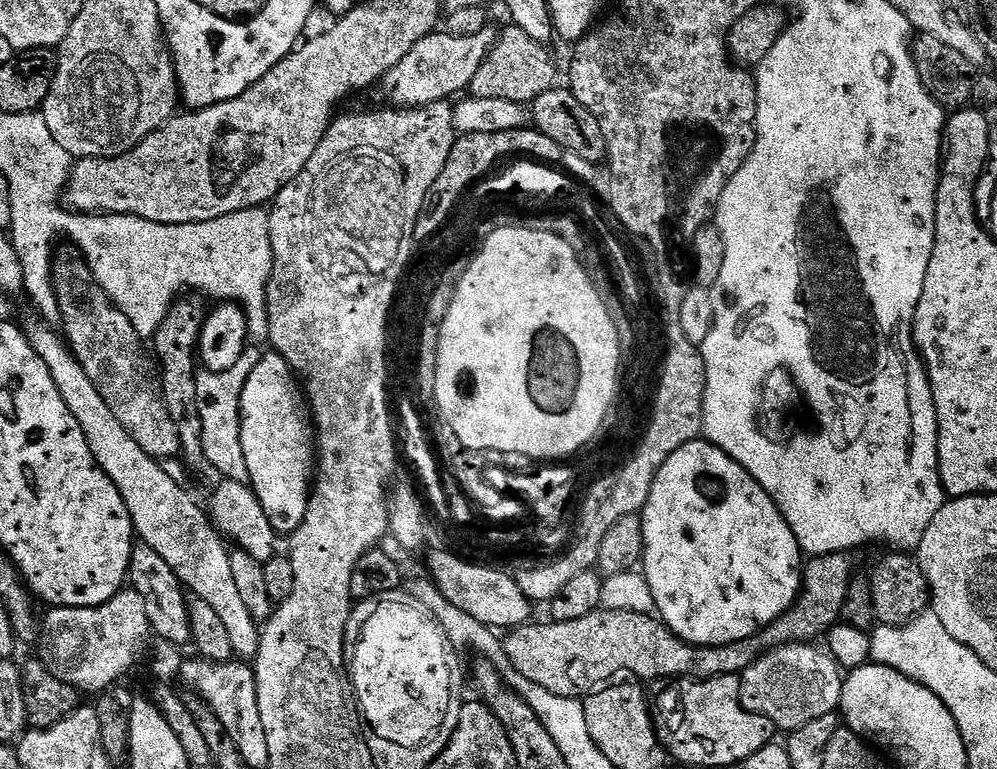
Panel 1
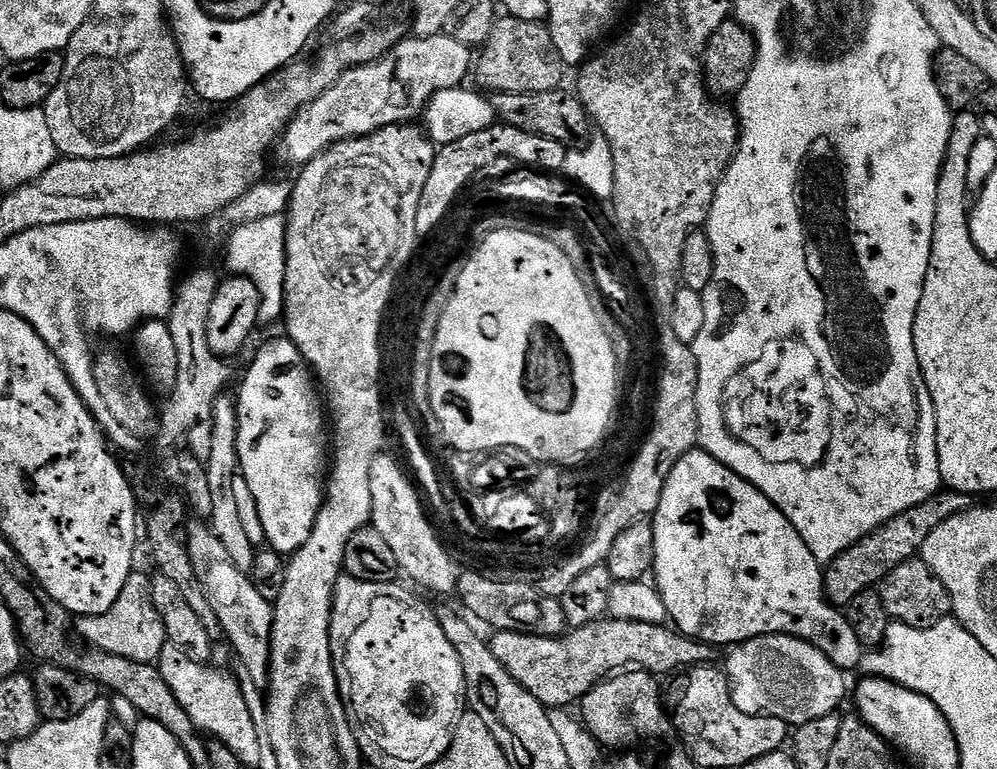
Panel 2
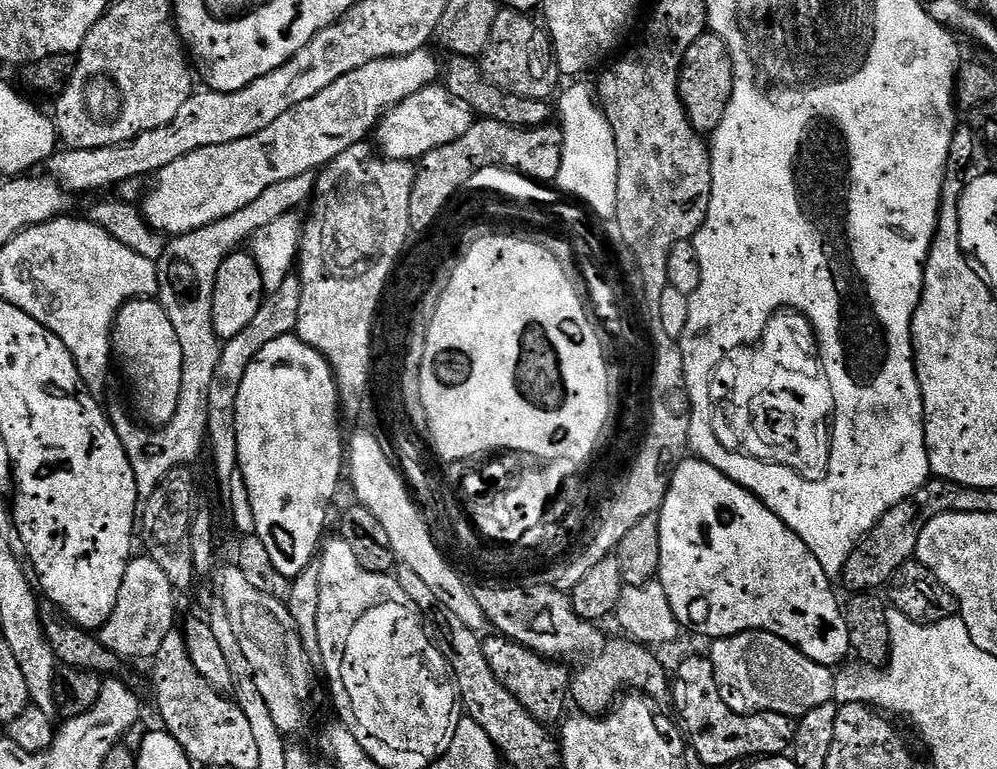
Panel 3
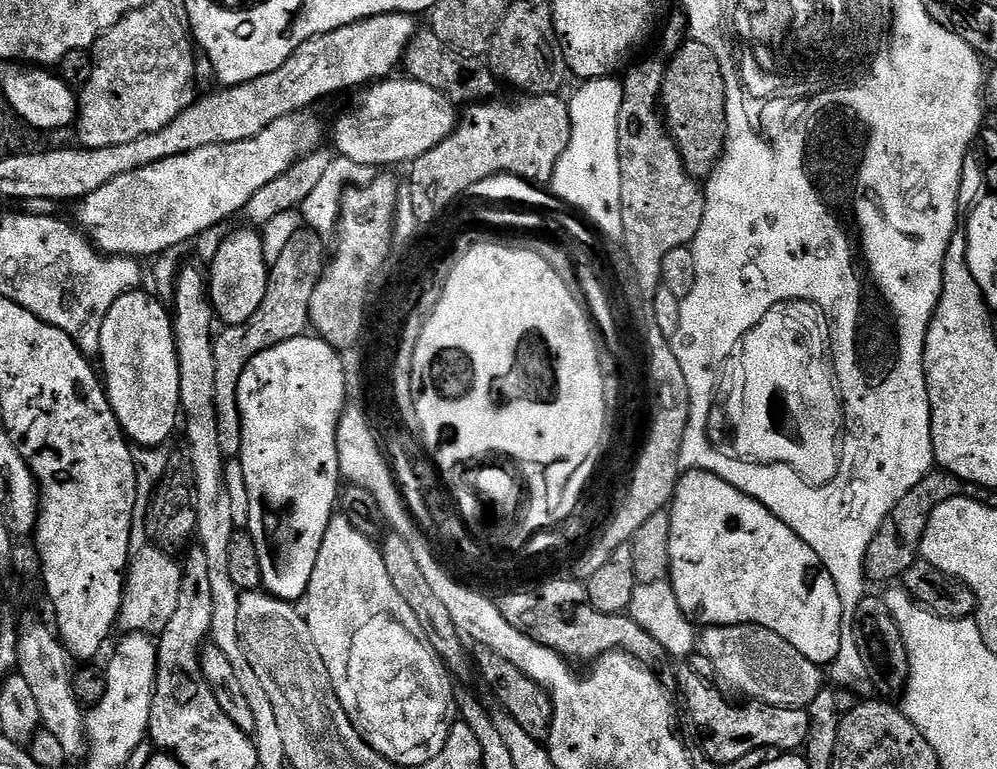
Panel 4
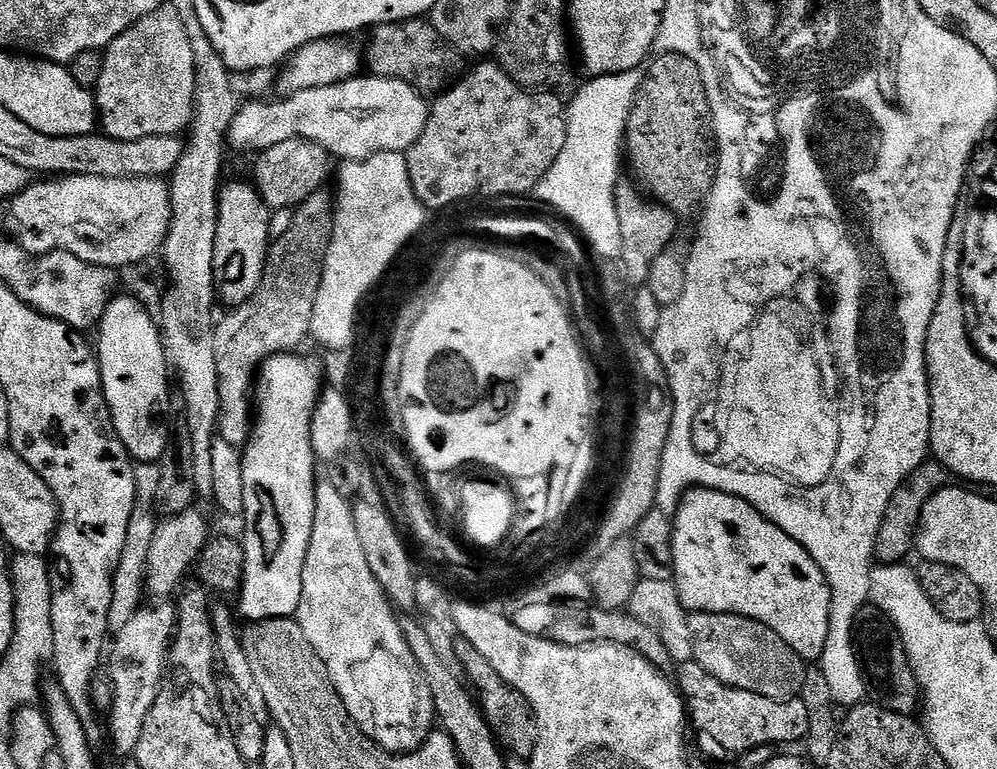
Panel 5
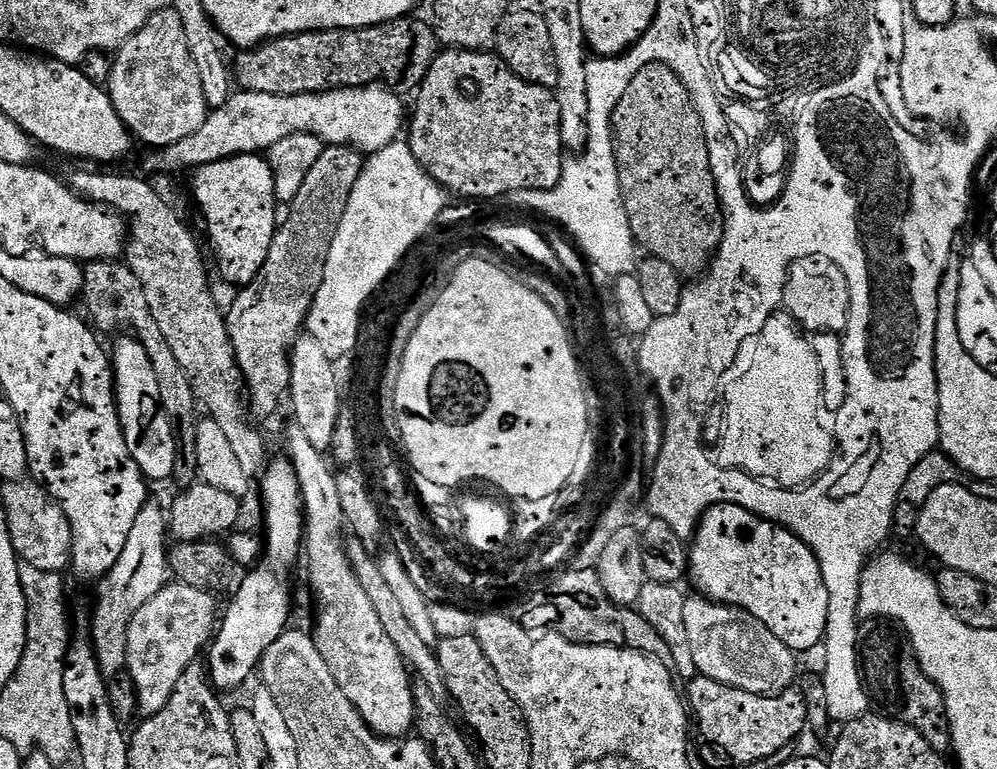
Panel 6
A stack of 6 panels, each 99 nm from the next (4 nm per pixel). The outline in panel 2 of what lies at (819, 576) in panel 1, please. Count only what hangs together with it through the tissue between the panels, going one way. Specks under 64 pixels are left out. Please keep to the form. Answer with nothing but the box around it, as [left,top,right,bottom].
[488,490,973,710]

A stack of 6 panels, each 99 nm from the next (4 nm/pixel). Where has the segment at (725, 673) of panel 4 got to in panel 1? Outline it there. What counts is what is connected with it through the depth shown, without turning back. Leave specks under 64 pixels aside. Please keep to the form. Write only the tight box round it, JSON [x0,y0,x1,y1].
[740,643,845,734]

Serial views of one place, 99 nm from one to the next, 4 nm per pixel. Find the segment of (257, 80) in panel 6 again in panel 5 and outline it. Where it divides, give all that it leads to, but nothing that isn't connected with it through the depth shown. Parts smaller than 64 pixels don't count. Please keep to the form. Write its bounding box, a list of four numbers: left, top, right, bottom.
[366,19,461,94]

